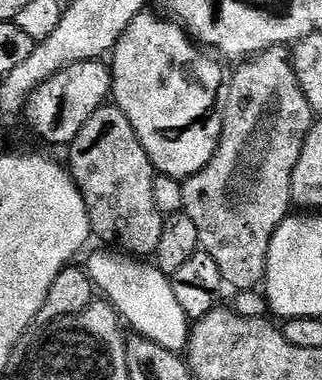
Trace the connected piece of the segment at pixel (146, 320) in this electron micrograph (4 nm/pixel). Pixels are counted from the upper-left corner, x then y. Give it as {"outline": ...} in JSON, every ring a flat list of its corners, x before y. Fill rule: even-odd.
{"outline":[[100,248,90,254,85,271,96,289,106,298,136,335,153,341,170,352,182,353,190,341,190,325,184,310,174,297,170,277,154,263,140,260,112,248]]}

